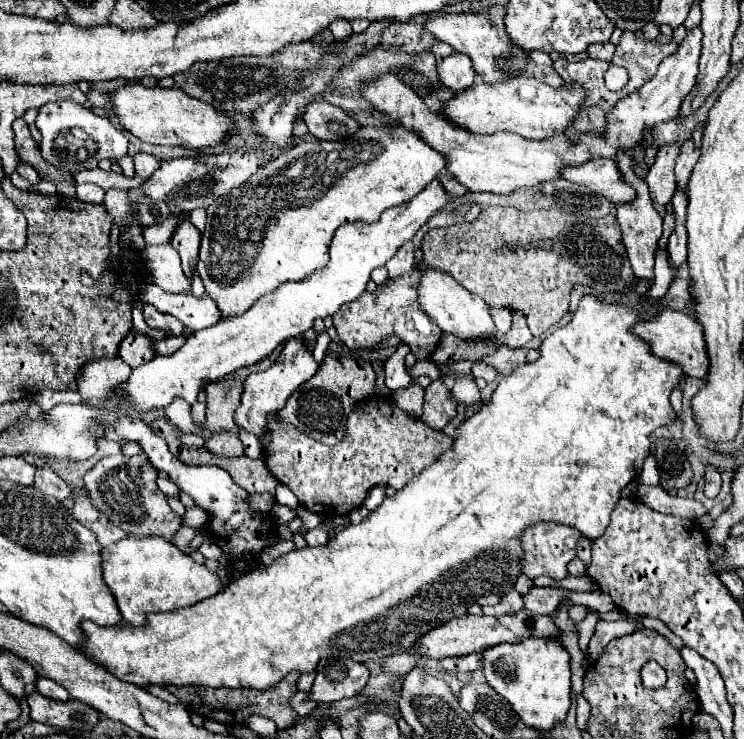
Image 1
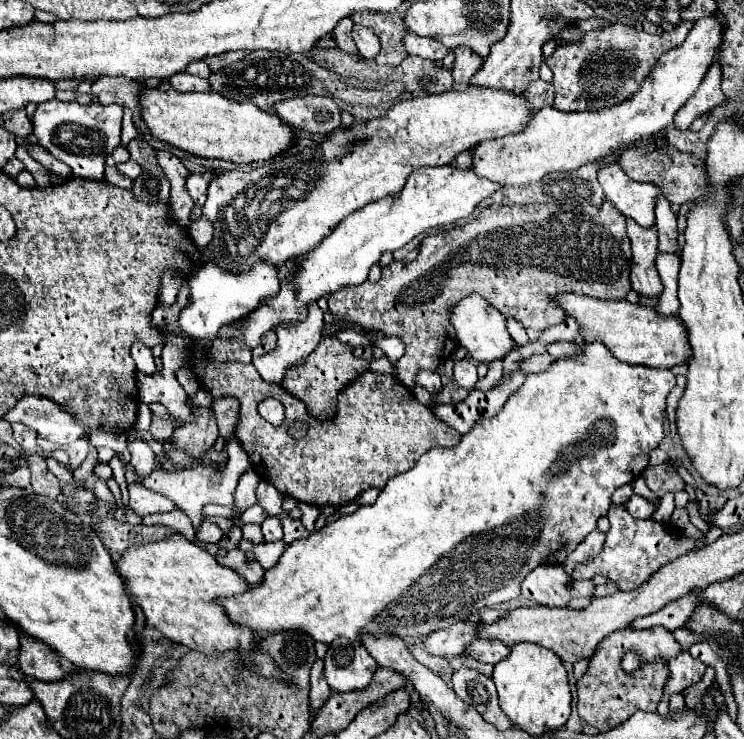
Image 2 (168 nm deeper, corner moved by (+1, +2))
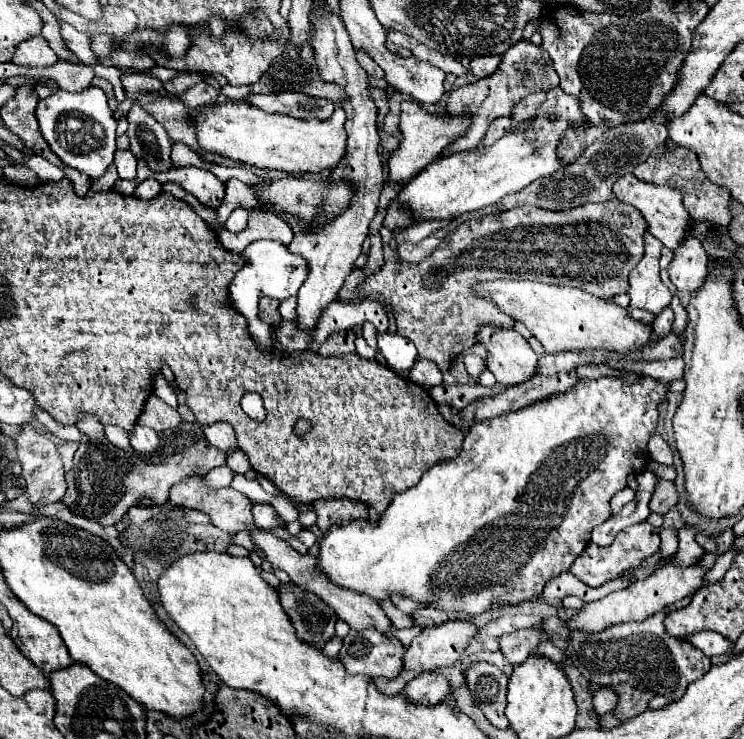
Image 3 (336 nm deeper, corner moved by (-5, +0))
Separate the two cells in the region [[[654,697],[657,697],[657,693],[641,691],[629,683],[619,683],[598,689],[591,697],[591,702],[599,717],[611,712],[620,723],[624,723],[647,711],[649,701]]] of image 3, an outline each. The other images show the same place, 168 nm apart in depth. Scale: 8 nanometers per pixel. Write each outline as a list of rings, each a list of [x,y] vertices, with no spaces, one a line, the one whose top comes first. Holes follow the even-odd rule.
[[[619,683],[618,685],[607,686],[618,696],[616,708],[612,711],[612,715],[616,717],[620,723],[632,719],[635,715],[647,711],[649,701],[657,697],[657,693],[652,691],[641,691],[629,685],[629,683]]]
[[[603,687],[594,693],[594,696],[591,697],[591,702],[594,705],[595,712],[600,717],[600,715],[606,713],[612,713],[616,708],[616,703],[618,703],[618,696],[611,689]]]

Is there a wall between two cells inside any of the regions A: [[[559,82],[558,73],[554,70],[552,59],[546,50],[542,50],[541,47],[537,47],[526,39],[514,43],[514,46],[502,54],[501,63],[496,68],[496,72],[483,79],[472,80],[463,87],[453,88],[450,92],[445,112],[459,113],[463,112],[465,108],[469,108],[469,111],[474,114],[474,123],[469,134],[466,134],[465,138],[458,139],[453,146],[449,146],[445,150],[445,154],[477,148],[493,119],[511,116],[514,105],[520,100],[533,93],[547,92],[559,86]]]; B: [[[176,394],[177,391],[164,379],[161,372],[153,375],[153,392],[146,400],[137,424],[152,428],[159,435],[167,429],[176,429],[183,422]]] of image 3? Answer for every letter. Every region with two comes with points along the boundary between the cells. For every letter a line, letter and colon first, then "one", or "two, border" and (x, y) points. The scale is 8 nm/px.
A: one
B: two, border (153, 391), (157, 396), (178, 410)

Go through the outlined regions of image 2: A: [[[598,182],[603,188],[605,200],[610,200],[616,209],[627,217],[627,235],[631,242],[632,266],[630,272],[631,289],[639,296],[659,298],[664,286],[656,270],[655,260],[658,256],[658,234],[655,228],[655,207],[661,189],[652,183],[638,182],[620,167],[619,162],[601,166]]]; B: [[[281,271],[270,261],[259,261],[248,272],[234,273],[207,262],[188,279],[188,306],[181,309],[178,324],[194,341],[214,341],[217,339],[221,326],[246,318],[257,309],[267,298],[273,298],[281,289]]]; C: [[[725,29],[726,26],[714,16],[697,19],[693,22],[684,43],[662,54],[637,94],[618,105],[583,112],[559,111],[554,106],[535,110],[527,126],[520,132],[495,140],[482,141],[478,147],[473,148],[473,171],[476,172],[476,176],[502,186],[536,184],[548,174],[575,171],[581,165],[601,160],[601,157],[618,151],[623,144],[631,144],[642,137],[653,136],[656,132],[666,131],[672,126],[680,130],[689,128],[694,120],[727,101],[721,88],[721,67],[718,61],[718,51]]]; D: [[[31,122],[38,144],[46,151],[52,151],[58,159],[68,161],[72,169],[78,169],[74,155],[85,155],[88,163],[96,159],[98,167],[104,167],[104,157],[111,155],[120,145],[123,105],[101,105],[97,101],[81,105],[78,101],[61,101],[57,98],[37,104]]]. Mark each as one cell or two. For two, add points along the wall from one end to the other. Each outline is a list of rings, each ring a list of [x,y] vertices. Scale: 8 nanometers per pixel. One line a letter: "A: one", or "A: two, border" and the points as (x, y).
A: two, border (627, 218), (635, 220), (641, 226), (654, 226)
B: one
C: two, border (717, 54), (703, 76), (701, 83), (675, 113), (673, 117), (674, 125)
D: one

